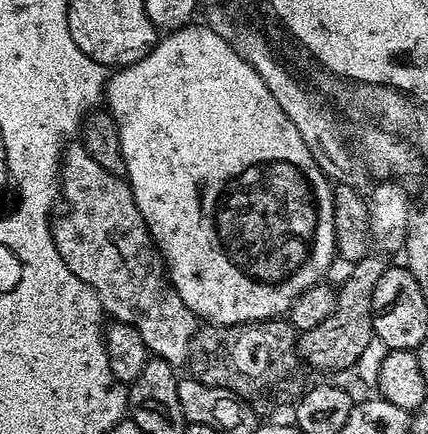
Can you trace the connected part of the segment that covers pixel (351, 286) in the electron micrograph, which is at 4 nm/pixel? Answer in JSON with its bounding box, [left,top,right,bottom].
[298,254,390,372]

